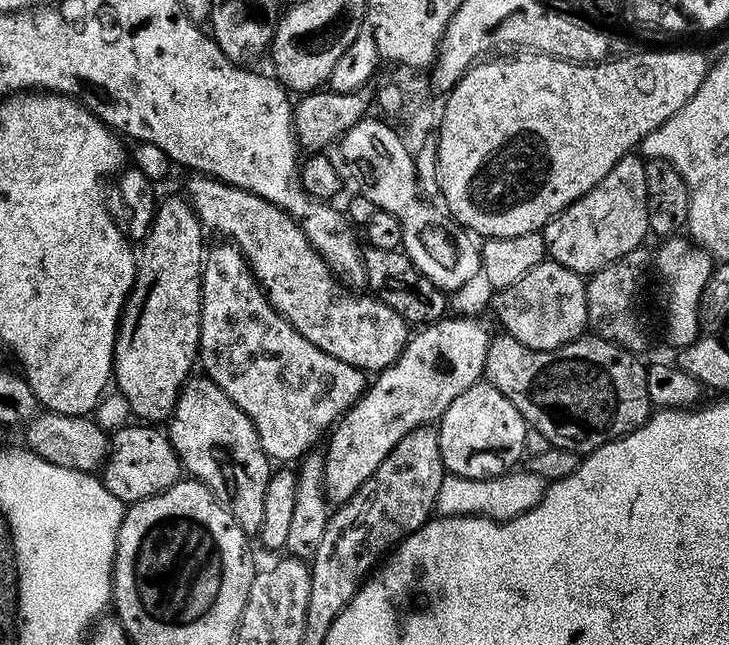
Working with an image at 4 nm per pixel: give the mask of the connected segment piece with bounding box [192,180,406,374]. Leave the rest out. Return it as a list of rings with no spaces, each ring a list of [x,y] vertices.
[[[210,180],[206,183],[208,184],[203,186],[202,192],[195,196],[194,204],[192,203],[197,219],[199,216],[208,229],[235,241],[232,242],[244,257],[271,307],[318,350],[372,374],[387,368],[394,356],[392,348],[403,349],[406,343],[405,321],[378,298],[366,294],[353,294],[346,290],[334,292],[334,273],[307,240],[300,225],[286,213],[285,209],[251,195],[248,191],[221,184],[219,181]]]

